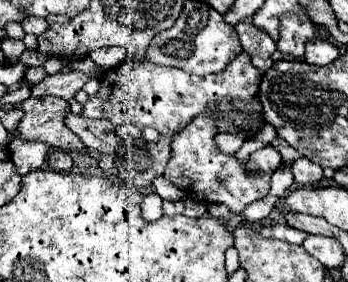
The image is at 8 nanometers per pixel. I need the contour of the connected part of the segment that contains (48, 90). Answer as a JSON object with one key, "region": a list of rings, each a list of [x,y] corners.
{"region":[[[98,69],[94,71],[92,75],[86,75],[82,71],[70,71],[66,75],[62,73],[54,73],[50,77],[46,77],[46,81],[38,83],[38,85],[32,85],[32,97],[44,97],[44,95],[56,95],[56,97],[62,97],[66,101],[74,99],[74,93],[78,89],[84,87],[86,81],[90,79],[102,79],[102,73],[106,69]]]}

